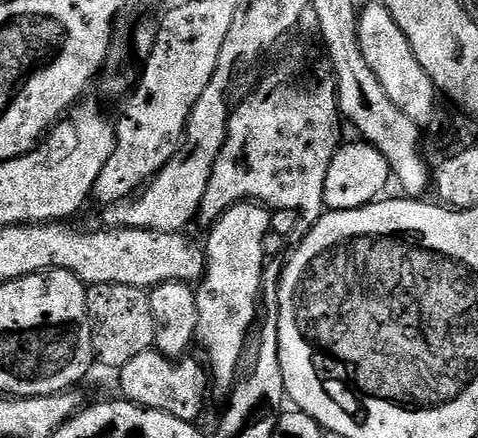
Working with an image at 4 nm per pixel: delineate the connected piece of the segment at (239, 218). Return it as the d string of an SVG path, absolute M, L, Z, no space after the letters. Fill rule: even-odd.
M252 200L241 201L229 207L211 226L211 234L205 240L207 272L195 289L197 299L197 338L198 348L203 348L206 368L210 380L219 389L231 391L236 388L240 376L239 364L247 349L247 336L252 336L261 317L261 298L263 293L263 264L269 261L265 251L265 239L271 234L272 210Z

